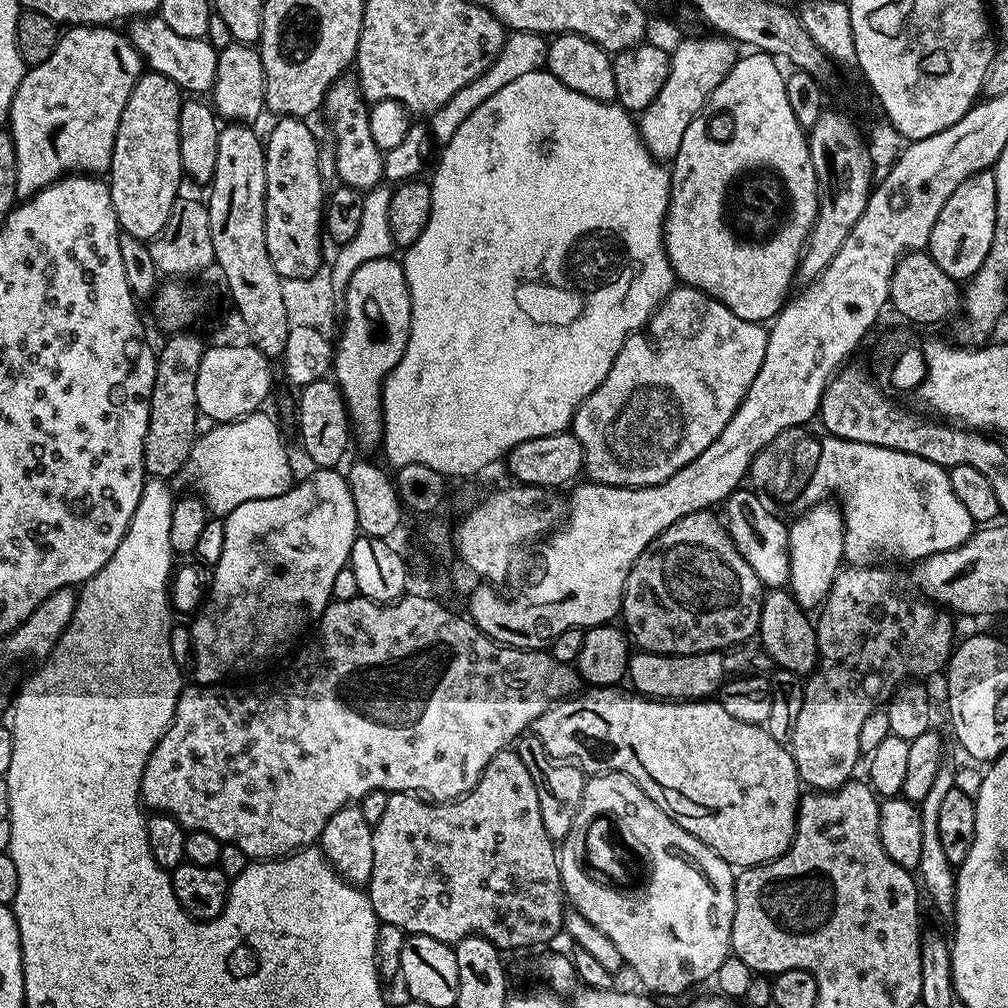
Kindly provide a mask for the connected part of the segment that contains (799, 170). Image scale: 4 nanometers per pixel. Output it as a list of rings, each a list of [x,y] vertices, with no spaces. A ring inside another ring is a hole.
[[[749,51],[737,59],[736,65],[726,74],[726,78],[714,90],[704,109],[686,126],[686,134],[682,137],[682,146],[678,146],[678,154],[670,164],[672,178],[672,197],[668,199],[668,216],[664,219],[664,249],[677,281],[687,287],[698,288],[714,300],[721,300],[738,318],[746,318],[757,322],[768,322],[784,307],[789,299],[788,287],[796,280],[796,270],[800,267],[800,253],[805,251],[808,235],[816,224],[816,211],[820,205],[820,195],[816,185],[816,171],[810,158],[806,130],[798,124],[794,113],[790,110],[789,99],[786,98],[786,80],[779,73],[776,57],[767,52]]]

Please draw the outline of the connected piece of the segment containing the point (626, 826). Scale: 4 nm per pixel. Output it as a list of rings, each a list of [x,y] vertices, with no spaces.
[[[602,772],[593,775],[584,785],[582,802],[578,806],[578,814],[574,818],[574,826],[570,826],[570,834],[558,844],[558,859],[560,861],[560,881],[564,884],[564,895],[570,901],[571,907],[580,912],[622,954],[625,965],[636,971],[636,976],[649,988],[647,991],[661,992],[664,996],[676,996],[702,980],[711,981],[716,975],[718,966],[732,951],[732,927],[734,926],[734,894],[736,893],[736,877],[732,865],[727,864],[710,846],[706,846],[682,826],[678,826],[669,818],[634,781],[621,772]]]

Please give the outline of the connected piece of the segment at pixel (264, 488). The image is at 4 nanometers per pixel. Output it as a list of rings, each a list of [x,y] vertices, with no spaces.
[[[267,411],[251,412],[241,420],[231,420],[229,424],[216,424],[208,433],[197,435],[192,448],[192,457],[184,463],[182,479],[197,488],[204,501],[204,507],[213,517],[229,516],[242,502],[254,502],[262,498],[274,498],[286,494],[292,489],[292,464],[288,461],[288,452],[284,449],[284,440],[280,437],[280,428],[267,416]]]

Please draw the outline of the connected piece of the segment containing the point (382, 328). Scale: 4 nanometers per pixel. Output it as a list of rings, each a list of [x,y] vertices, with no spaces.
[[[392,256],[374,258],[370,262],[362,262],[358,270],[354,270],[354,278],[350,278],[347,292],[342,296],[342,326],[340,341],[334,344],[334,379],[344,396],[348,407],[348,419],[351,421],[350,432],[364,448],[372,448],[384,438],[384,379],[392,373],[394,366],[402,358],[410,338],[412,325],[412,303],[410,290],[406,282],[404,265]]]

